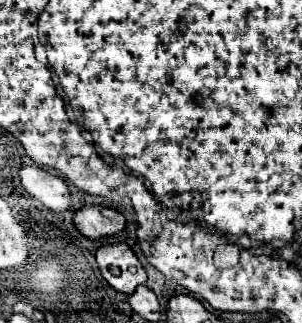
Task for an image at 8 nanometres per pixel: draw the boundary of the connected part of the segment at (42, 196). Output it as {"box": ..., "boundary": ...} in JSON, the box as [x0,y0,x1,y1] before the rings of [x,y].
{"box":[19,165,71,213],"boundary":[[[23,165],[19,169],[19,179],[23,189],[51,211],[65,213],[71,209],[71,193],[61,177],[37,165]]]}

